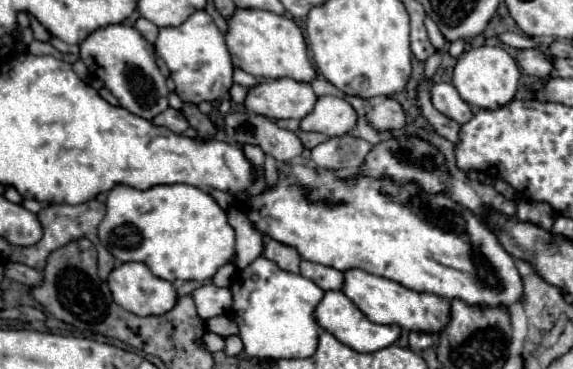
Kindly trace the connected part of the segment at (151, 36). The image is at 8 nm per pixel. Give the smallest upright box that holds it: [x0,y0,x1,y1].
[135,17,159,43]

